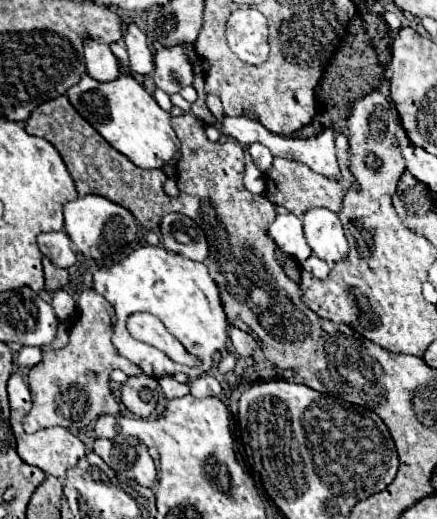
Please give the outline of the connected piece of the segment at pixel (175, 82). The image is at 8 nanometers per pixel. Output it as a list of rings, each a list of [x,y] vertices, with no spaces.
[[[176,44],[172,48],[158,50],[154,56],[156,70],[154,70],[154,82],[160,90],[166,94],[176,94],[180,88],[192,84],[194,70],[186,58],[188,44]]]

